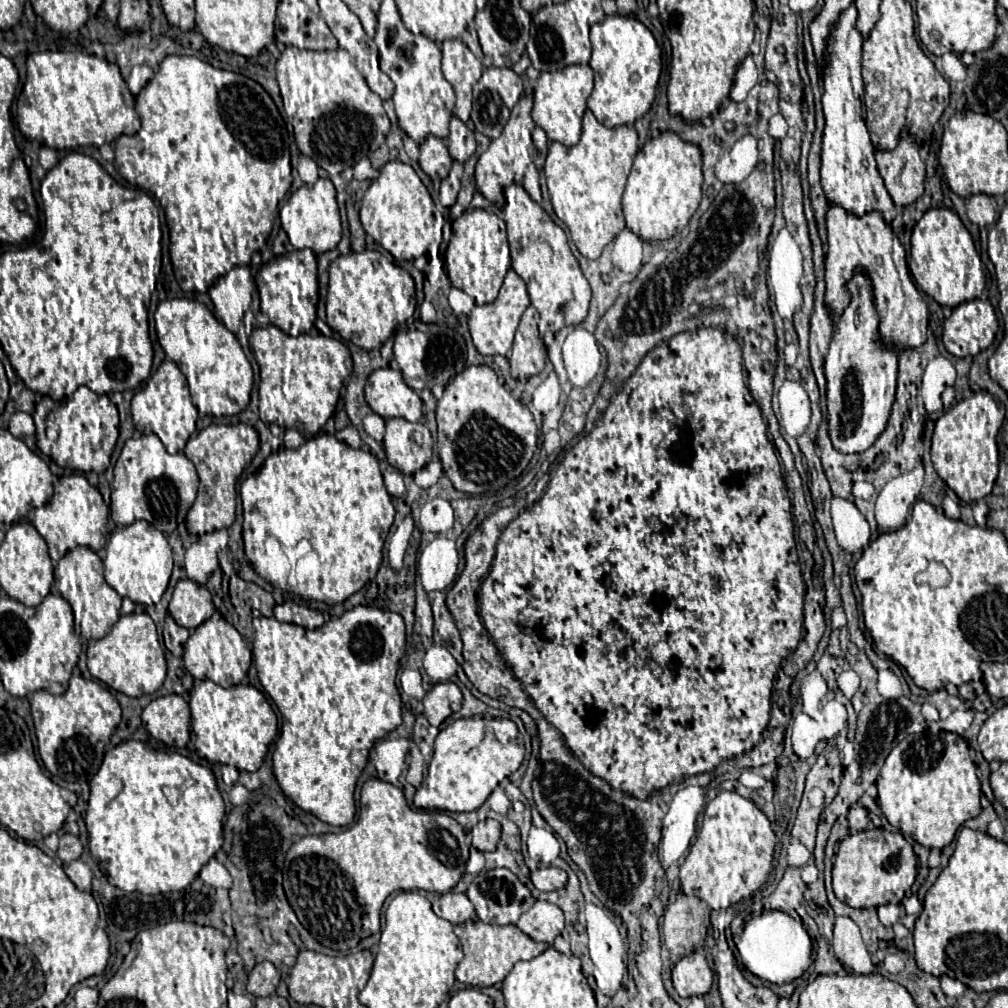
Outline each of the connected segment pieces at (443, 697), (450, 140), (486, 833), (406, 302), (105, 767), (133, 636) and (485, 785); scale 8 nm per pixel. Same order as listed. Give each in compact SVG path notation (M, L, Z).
M440 682L428 690L422 704L428 722L432 726L440 726L454 712L454 708L460 710L462 692L454 682Z
M458 116L450 118L450 134L446 138L446 146L450 156L460 162L468 160L468 156L472 156L472 152L476 150L474 132L468 130L466 124Z
M492 818L480 820L472 828L472 846L482 852L496 850L496 844L500 840L500 830L502 830L502 826L498 820L492 820Z
M378 250L350 252L338 256L328 266L326 322L344 340L364 350L376 350L394 334L398 324L414 314L414 310L416 290L412 276Z
M126 740L106 752L100 770L90 780L90 806L84 820L90 854L110 884L128 892L160 894L184 890L198 876L200 868L220 850L224 842L224 816L224 800L210 768L174 750L154 750L148 742Z
M146 612L120 616L104 638L88 646L88 670L94 678L126 696L138 698L142 694L156 692L166 678L166 660L152 618Z
M473 716L454 720L440 730L434 742L434 756L428 776L422 780L413 803L424 810L472 812L478 810L492 790L512 772L516 772L524 758L524 738L516 724L508 718Z

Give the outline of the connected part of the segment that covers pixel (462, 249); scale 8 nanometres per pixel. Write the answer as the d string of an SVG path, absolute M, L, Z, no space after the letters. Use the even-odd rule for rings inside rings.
M468 210L454 220L452 230L454 234L444 252L444 264L452 286L460 288L470 298L474 298L478 306L496 300L502 280L510 268L510 250L504 222L494 212Z

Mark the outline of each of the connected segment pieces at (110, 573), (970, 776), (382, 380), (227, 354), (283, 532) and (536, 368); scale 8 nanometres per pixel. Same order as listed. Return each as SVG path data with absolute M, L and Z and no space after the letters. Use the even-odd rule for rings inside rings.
M146 520L118 528L106 546L104 578L120 594L138 604L158 604L172 574L172 548L166 536Z
M954 732L906 736L888 754L876 780L878 802L888 822L926 848L948 846L956 830L980 814L980 780L968 744Z
M380 368L368 376L366 402L382 418L400 416L408 422L420 422L424 418L420 396L392 368Z
M172 298L158 304L154 320L160 332L160 346L168 360L176 362L188 380L194 406L200 414L232 416L250 402L252 366L236 336L206 308L206 304L188 298Z
M322 434L318 438L310 438L306 440L300 448L284 448L276 454L270 454L262 466L262 470L250 478L246 478L240 486L240 498L242 498L242 506L244 506L244 550L246 550L246 558L252 562L252 566L256 568L256 572L268 580L272 586L288 590L292 594L302 596L304 600L318 600L318 602L326 602L326 604L338 604L344 602L348 596L352 596L354 592L358 592L366 582L370 582L376 572L378 566L382 562L382 550L384 550L384 540L390 532L390 526L394 522L394 506L392 506L392 498L384 488L384 480L378 468L378 460L374 454L366 452L366 450L356 450L350 448L348 444L340 442L336 436L332 434Z
M528 306L522 314L520 326L516 330L516 340L508 356L510 374L516 380L528 380L544 370L546 364L546 346L538 334L538 312Z

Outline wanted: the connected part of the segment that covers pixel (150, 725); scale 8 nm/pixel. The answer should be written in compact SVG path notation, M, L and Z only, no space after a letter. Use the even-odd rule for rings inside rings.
M178 694L152 700L142 712L144 728L170 748L184 748L190 738L190 708Z

